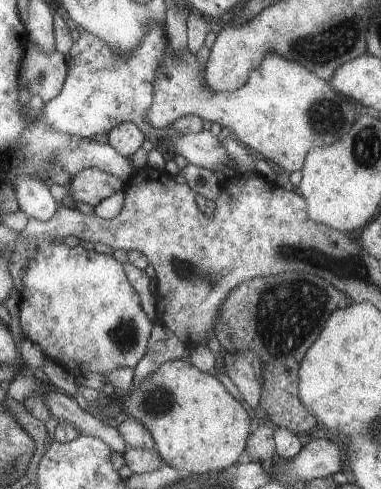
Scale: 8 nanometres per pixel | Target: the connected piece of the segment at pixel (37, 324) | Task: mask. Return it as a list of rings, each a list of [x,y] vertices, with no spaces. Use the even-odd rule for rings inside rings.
[[[51,241],[42,247],[37,246],[36,255],[28,261],[24,275],[21,279],[22,289],[20,289],[18,301],[19,325],[22,331],[22,338],[36,343],[45,358],[55,362],[60,367],[72,367],[72,369],[82,369],[82,371],[94,371],[96,374],[106,375],[118,367],[134,368],[143,356],[147,353],[148,337],[150,337],[150,327],[152,323],[146,319],[146,315],[140,309],[141,303],[138,303],[138,297],[134,289],[130,287],[128,279],[122,273],[122,265],[116,261],[110,254],[100,254],[94,250],[85,250],[78,243],[72,247],[64,245],[58,241]]]

